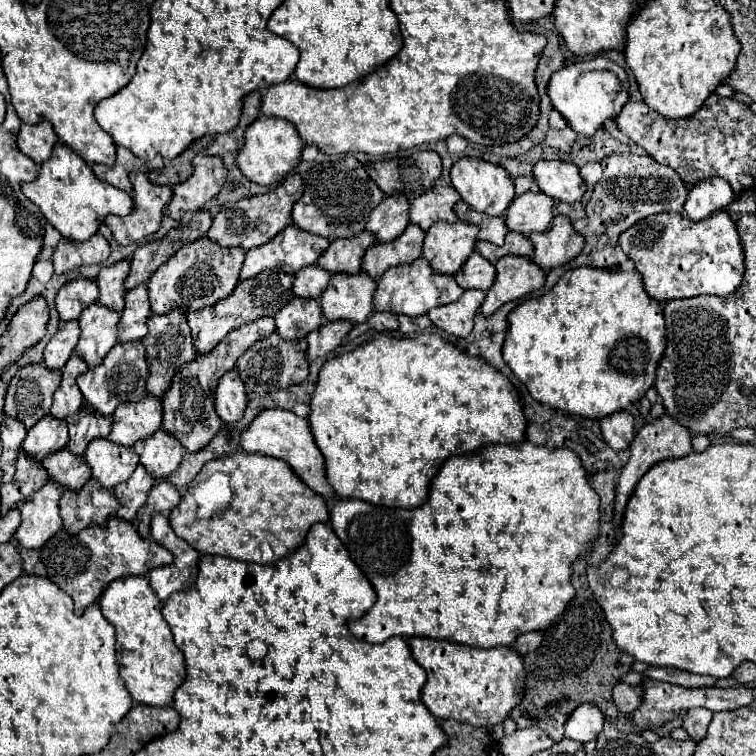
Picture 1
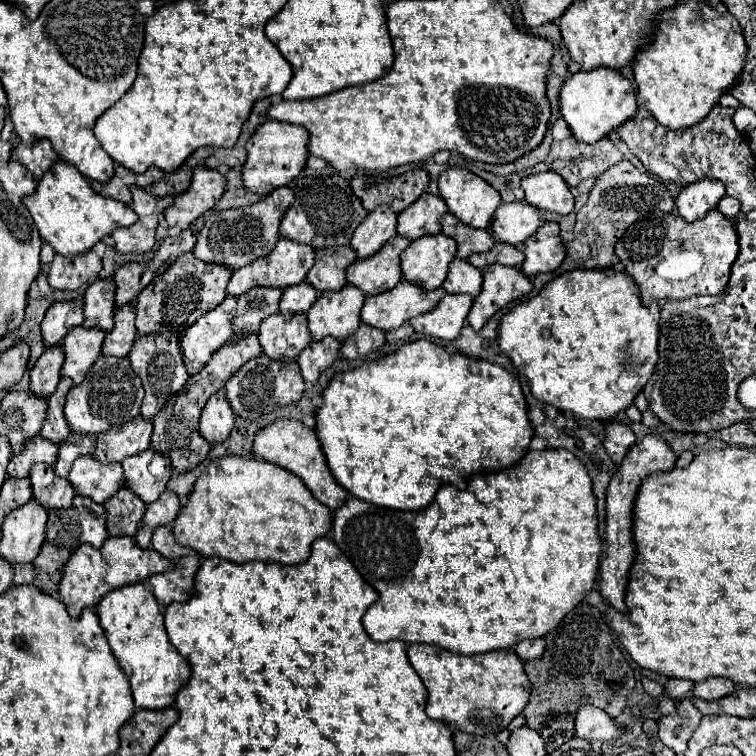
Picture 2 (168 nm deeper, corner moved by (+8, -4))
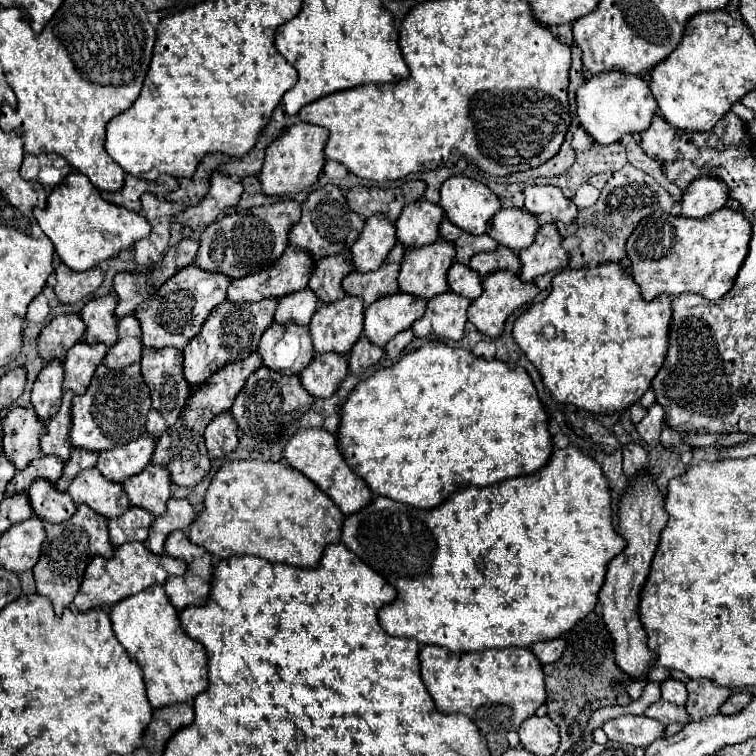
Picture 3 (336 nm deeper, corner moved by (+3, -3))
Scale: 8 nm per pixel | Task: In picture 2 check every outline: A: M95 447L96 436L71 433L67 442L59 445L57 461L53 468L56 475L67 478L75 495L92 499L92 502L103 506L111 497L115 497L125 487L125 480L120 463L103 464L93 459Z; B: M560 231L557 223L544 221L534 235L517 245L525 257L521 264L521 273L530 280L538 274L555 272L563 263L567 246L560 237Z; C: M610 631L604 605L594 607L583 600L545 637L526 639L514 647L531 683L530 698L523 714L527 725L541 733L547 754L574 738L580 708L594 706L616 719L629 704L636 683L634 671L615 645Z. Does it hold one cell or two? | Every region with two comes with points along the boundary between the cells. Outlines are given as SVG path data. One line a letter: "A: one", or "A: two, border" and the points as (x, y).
A: two, border (92, 456), (85, 454), (79, 457), (69, 468), (67, 478)
B: one
C: two, border (543, 637), (545, 641), (543, 654), (535, 659), (524, 662)

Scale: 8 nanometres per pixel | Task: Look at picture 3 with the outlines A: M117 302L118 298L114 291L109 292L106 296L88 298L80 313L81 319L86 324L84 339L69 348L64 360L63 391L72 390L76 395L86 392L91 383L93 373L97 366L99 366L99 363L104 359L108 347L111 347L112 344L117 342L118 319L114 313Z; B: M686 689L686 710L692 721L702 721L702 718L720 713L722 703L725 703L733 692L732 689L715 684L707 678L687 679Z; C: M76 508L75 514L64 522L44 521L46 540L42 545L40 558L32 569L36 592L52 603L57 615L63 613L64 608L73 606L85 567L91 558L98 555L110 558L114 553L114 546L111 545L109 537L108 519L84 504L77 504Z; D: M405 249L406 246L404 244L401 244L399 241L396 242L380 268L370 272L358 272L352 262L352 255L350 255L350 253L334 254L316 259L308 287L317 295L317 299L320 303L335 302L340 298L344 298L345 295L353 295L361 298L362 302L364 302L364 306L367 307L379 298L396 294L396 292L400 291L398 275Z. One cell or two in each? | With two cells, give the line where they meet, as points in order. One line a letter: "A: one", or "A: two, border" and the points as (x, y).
A: two, border (82, 340), (93, 344), (101, 342), (108, 346)
B: one
C: one
D: two, border (355, 269), (341, 281), (342, 289), (346, 294)

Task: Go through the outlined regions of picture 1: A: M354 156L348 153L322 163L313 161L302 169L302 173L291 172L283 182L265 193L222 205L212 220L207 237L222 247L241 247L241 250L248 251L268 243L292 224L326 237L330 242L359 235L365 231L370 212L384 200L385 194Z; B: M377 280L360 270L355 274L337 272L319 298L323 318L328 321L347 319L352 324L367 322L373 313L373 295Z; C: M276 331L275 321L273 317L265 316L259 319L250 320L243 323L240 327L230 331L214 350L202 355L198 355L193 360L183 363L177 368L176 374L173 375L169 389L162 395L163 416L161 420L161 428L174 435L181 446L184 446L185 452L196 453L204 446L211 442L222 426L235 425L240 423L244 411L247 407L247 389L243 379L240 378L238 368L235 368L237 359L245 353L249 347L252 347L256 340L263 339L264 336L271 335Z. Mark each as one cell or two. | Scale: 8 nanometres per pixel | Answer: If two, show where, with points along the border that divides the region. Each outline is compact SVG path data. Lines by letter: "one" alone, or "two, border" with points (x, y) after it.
A: two, border (300, 174), (302, 191), (290, 212), (293, 223)
B: one
C: two, border (234, 368), (230, 368), (218, 380), (214, 392), (215, 413), (224, 425)

